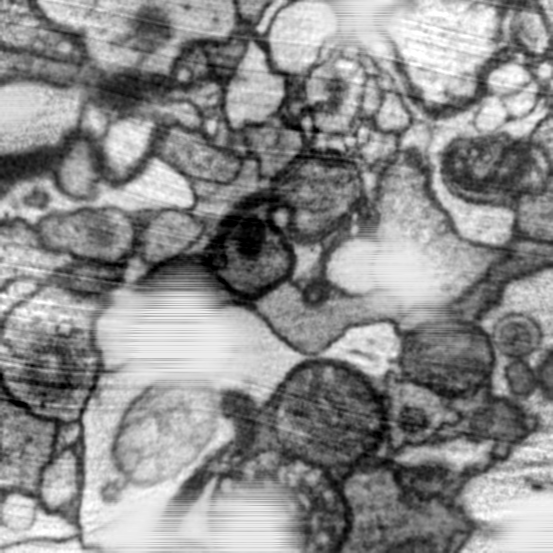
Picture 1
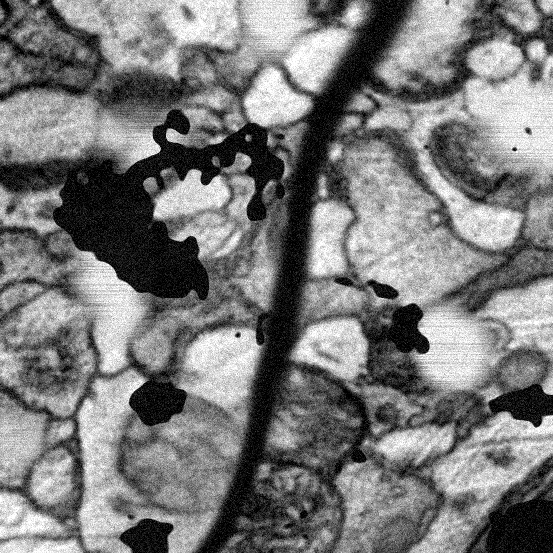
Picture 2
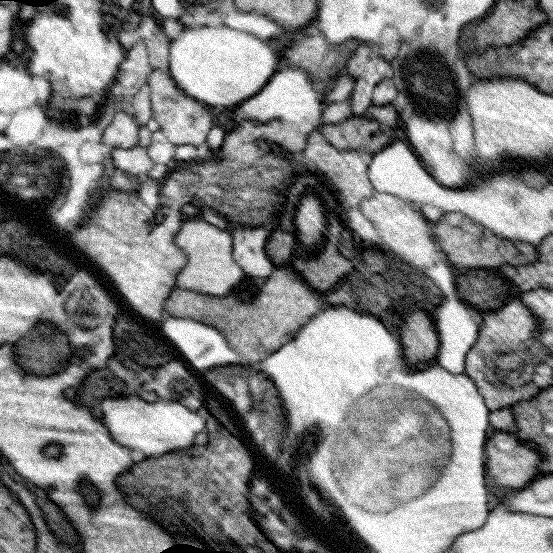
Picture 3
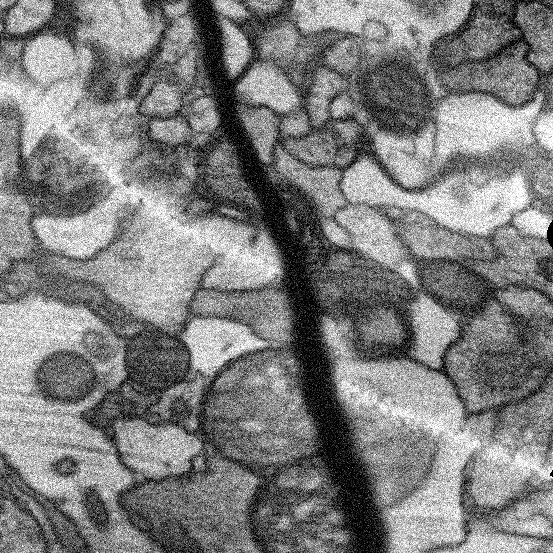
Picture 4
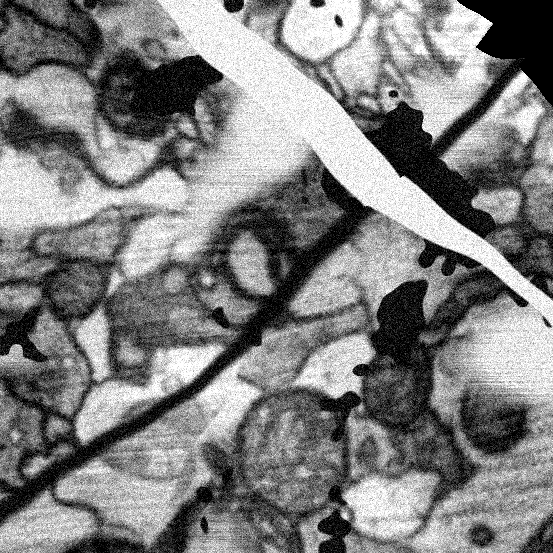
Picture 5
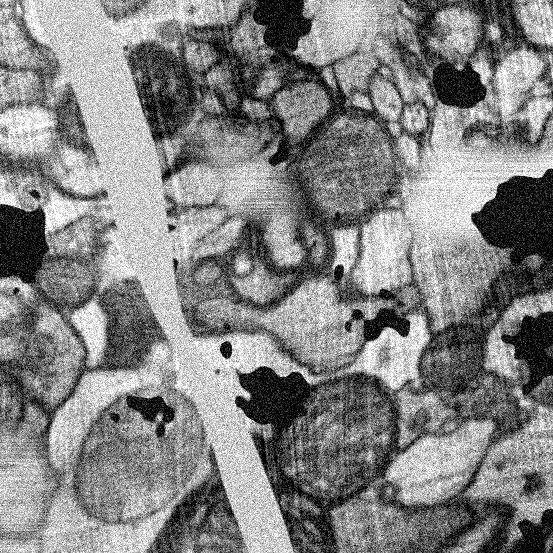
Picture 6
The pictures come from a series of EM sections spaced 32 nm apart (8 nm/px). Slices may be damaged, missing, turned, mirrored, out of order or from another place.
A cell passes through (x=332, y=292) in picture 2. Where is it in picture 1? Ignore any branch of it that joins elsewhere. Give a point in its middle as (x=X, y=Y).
(x=282, y=306)

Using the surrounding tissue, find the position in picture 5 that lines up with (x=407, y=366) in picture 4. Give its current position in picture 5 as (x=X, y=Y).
(x=117, y=386)

